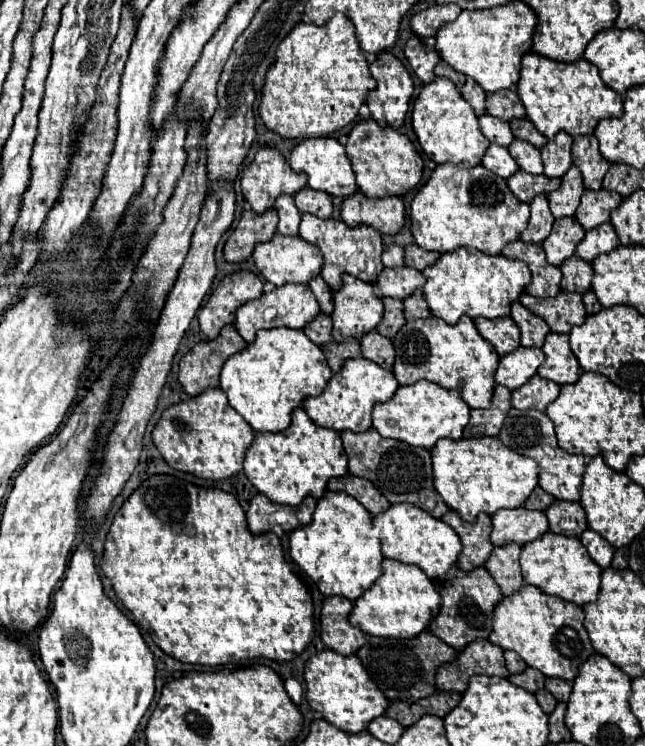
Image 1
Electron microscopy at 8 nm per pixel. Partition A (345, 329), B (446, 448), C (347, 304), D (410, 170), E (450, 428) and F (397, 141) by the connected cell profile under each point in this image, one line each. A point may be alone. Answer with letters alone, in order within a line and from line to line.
A C
B
D F
E

